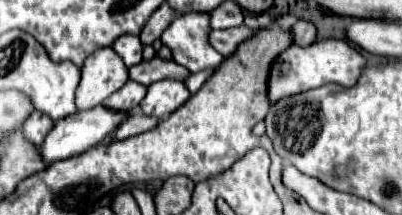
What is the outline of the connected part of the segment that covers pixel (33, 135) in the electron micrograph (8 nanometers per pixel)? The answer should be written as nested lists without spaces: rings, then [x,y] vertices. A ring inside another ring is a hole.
[[[31,112],[31,116],[25,120],[21,132],[23,132],[27,142],[31,142],[33,146],[39,148],[51,128],[53,128],[53,120],[51,118],[47,118],[45,114],[39,114],[39,112]]]

